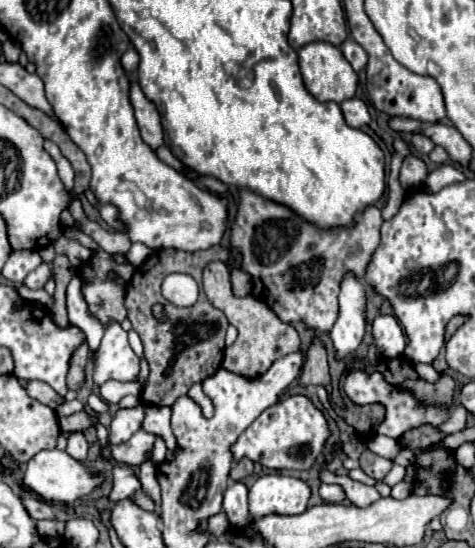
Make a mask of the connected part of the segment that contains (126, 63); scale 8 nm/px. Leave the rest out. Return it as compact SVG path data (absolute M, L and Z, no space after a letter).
M129 48L129 50L121 56L121 66L123 66L127 72L133 72L133 70L138 67L138 64L139 54L135 52L133 48Z

